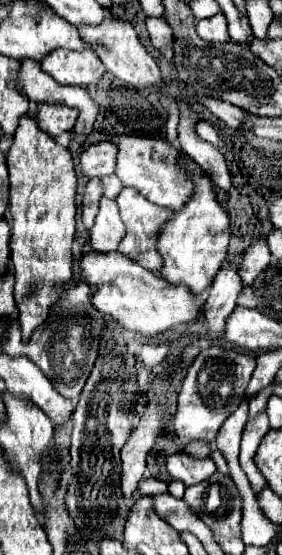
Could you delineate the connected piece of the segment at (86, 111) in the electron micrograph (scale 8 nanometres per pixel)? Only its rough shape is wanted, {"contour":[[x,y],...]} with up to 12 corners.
{"contour":[[25,58],[17,86],[31,102],[81,110],[75,132],[91,134],[97,104],[81,86],[61,86]]}

